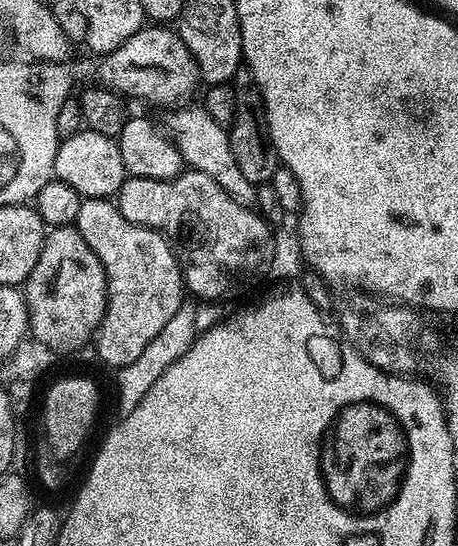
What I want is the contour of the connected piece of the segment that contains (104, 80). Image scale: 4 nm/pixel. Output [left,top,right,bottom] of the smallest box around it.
[94,26,200,110]

